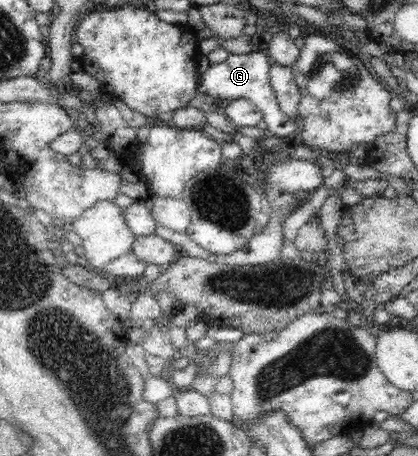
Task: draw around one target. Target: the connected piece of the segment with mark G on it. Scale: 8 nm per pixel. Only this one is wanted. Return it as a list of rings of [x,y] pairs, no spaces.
[[[257,49],[248,54],[229,53],[228,58],[222,64],[214,64],[208,68],[208,72],[201,74],[197,83],[198,96],[212,96],[212,98],[222,99],[248,99],[263,114],[262,125],[266,127],[267,138],[270,141],[279,138],[287,138],[293,132],[297,132],[299,120],[286,115],[274,94],[269,78],[272,60],[265,49]]]

